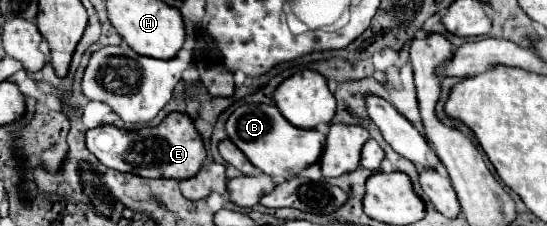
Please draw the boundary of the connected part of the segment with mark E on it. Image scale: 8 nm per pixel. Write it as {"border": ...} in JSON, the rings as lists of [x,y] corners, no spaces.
{"border":[[[169,113],[157,127],[121,129],[99,125],[87,131],[87,149],[105,165],[145,179],[189,179],[205,161],[205,147],[193,121],[183,113]]]}

